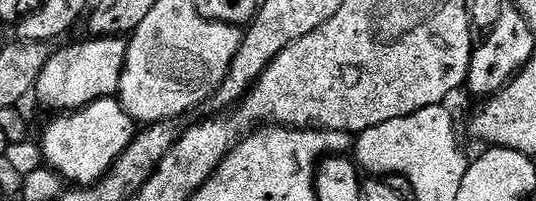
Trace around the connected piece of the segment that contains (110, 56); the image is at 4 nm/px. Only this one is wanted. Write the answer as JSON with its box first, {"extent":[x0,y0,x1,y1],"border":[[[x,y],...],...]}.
{"extent":[35,36,128,114],"border":[[[116,36],[84,38],[78,44],[69,44],[50,55],[47,66],[37,75],[35,97],[53,114],[68,114],[85,108],[96,100],[117,96],[123,66],[127,58],[128,43]]]}

